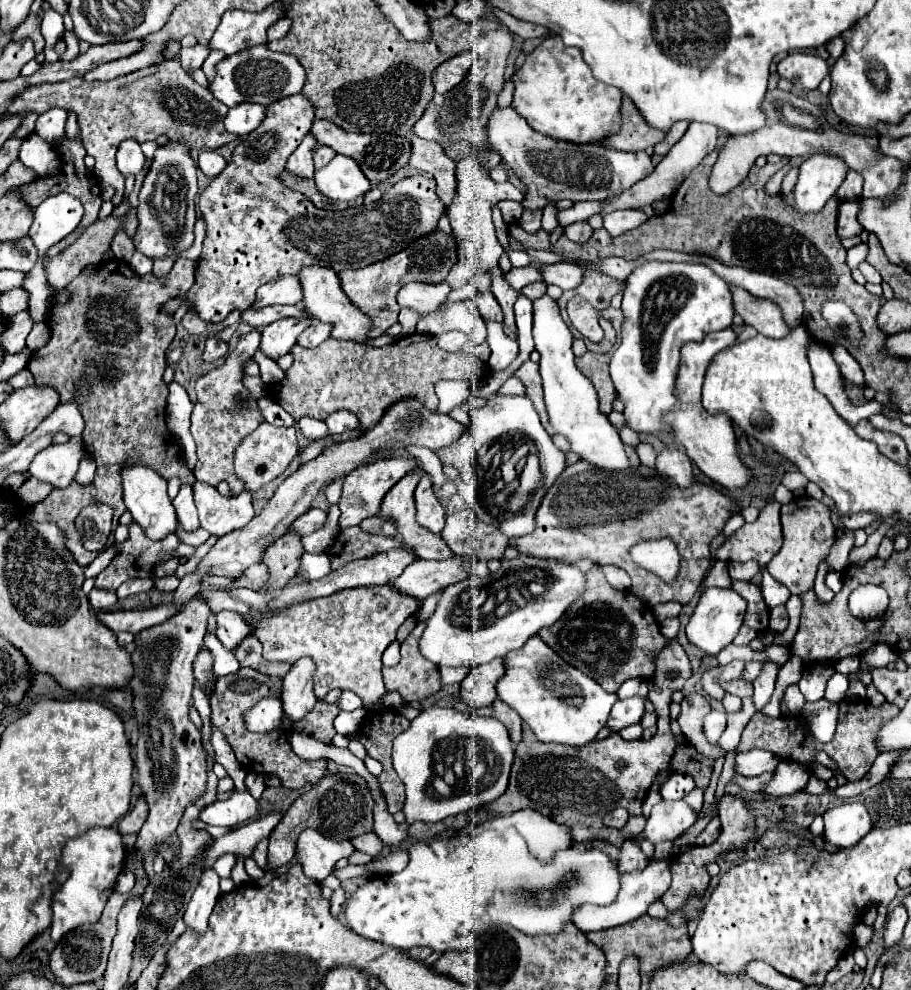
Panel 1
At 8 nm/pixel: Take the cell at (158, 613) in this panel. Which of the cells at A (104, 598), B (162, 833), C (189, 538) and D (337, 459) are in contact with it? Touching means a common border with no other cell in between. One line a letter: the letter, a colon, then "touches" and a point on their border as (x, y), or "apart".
A: touches (102, 610)
B: touches (158, 623)
C: apart
D: touches (177, 603)

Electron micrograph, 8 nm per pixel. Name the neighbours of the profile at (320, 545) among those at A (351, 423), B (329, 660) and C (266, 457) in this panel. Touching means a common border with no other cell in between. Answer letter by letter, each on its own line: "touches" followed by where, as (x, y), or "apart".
A: apart
B: apart
C: apart

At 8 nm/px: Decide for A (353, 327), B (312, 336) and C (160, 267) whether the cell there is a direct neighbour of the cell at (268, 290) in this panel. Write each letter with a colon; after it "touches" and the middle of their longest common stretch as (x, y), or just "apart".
A: touches (299, 289)
B: apart
C: apart

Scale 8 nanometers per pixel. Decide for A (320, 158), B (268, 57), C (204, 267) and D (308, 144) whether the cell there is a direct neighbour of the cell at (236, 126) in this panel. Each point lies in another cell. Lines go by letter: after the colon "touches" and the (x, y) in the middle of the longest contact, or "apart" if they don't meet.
A: apart
B: touches (248, 101)
C: touches (256, 126)
D: apart

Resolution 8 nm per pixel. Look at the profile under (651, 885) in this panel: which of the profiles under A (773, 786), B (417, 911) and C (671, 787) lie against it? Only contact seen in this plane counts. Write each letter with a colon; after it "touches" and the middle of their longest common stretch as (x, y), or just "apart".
A: apart
B: touches (598, 904)
C: apart

